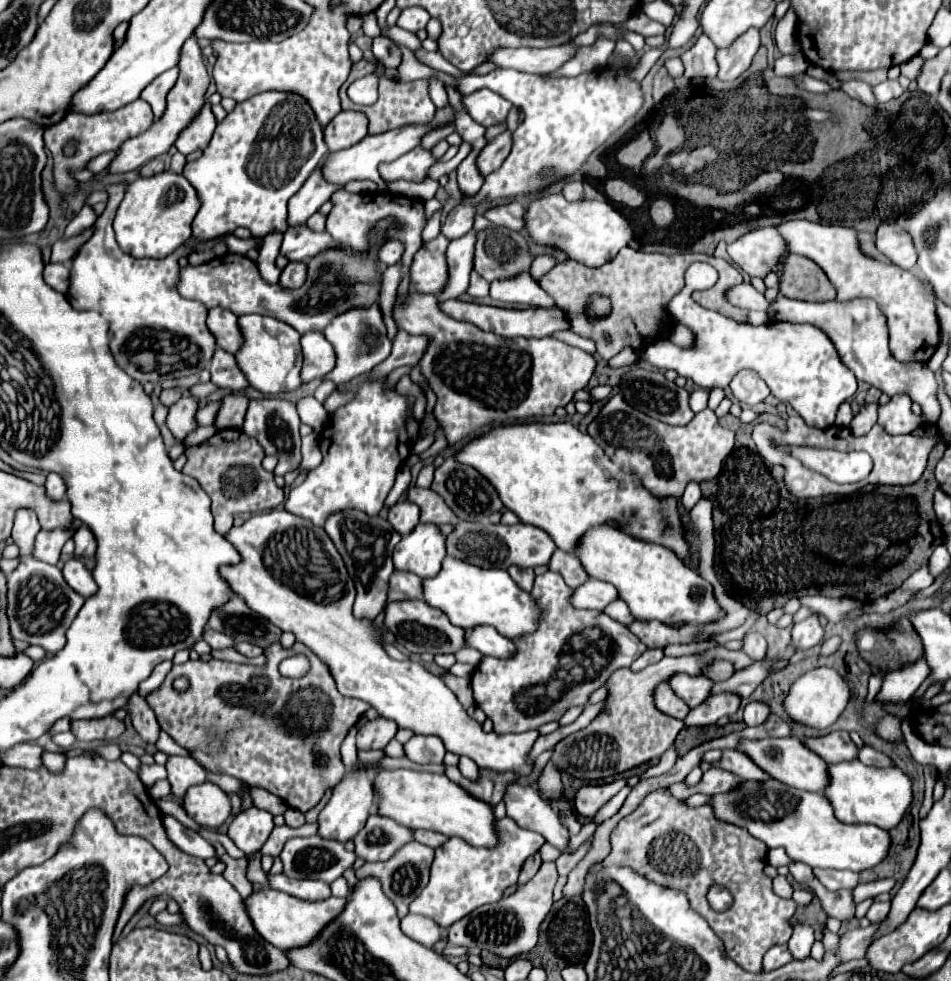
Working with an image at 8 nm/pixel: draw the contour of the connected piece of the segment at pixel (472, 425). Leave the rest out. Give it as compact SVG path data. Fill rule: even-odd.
M414 293L410 297L410 303L406 303L408 297L402 297L394 305L394 321L400 329L404 329L408 335L424 335L428 337L428 347L418 363L420 373L424 375L426 383L436 395L436 407L434 407L434 419L438 427L444 431L444 437L450 445L470 441L478 435L482 435L490 427L502 427L512 423L530 423L540 417L554 415L558 407L566 407L570 401L574 401L574 393L580 389L586 389L592 371L596 367L596 361L590 353L570 347L562 341L556 341L554 337L544 339L506 339L494 333L486 333L478 329L476 325L454 321L452 317L446 317L438 309L438 299L434 295L420 295Z

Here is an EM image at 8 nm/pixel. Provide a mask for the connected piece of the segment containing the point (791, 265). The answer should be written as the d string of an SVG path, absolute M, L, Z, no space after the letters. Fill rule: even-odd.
M788 255L780 279L780 293L788 299L802 301L834 301L836 289L826 273L802 255Z

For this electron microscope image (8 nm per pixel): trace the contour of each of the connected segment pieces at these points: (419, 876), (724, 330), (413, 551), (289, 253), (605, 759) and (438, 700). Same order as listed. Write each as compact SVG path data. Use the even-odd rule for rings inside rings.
M406 843L404 847L400 847L388 861L382 863L364 863L358 871L356 877L358 879L366 879L366 877L374 877L382 883L382 889L386 893L386 897L396 905L398 909L398 917L406 917L408 915L408 905L414 897L418 897L418 893L426 887L428 877L430 877L430 863L432 863L434 851L428 845L422 843Z
M686 289L670 301L668 311L674 321L684 323L694 331L696 347L680 349L670 341L654 341L642 351L644 361L658 369L674 369L678 375L692 379L704 389L726 389L736 371L752 369L766 381L778 401L790 403L806 425L818 429L832 427L838 407L854 397L858 389L854 373L842 363L830 337L814 325L740 325L728 317L720 317L720 313L698 307Z
M416 525L394 549L394 569L408 571L422 579L434 577L446 557L444 535L434 525Z
M306 225L290 227L284 233L284 241L280 247L280 255L288 257L288 261L308 261L310 255L318 255L324 249L342 247L342 243L334 241L330 233L314 233Z
M716 647L710 651L702 651L698 655L688 657L664 657L662 661L642 669L640 673L632 673L630 669L618 669L618 673L612 673L608 685L616 685L616 705L608 705L608 709L602 711L598 719L594 719L586 729L572 733L570 737L562 739L554 751L550 761L558 767L558 771L564 771L576 779L604 779L614 777L618 773L624 773L632 767L638 767L650 759L660 757L666 749L672 747L676 735L684 727L682 721L672 719L664 713L660 713L652 703L652 691L658 683L666 681L666 677L674 675L676 671L684 671L688 675L698 675L698 669L706 665L706 661L714 661L714 657L726 657L728 661L734 661L738 669L750 665L750 657L746 657L744 651L728 651L726 647ZM586 745L590 745L590 773L586 773Z
M284 509L266 511L252 515L242 527L232 527L226 533L226 539L234 543L242 555L242 563L236 567L222 567L232 591L250 605L258 615L266 617L282 631L294 633L298 643L304 643L330 671L338 691L346 697L360 699L372 705L380 717L392 719L400 729L412 729L418 735L438 735L444 741L444 747L456 755L466 755L476 761L480 767L490 767L494 771L516 771L518 775L528 775L532 765L528 763L528 751L532 749L538 731L514 733L514 735L494 735L484 733L482 725L468 717L468 713L458 705L456 695L446 687L446 683L426 671L420 663L400 663L384 651L384 631L372 619L356 619L352 615L352 605L356 599L354 581L350 579L346 565L336 551L332 539L322 527L316 527L312 521L286 513Z

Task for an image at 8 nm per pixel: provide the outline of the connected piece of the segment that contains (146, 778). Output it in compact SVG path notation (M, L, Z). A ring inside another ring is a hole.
M153 764L153 765L140 765L140 779L142 783L150 788L151 784L154 784L159 779L167 778L167 771L164 765Z

